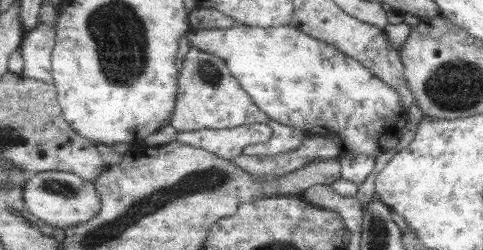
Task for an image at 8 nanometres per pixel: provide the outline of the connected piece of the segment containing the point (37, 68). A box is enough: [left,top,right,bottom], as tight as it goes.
[20,22,55,84]

